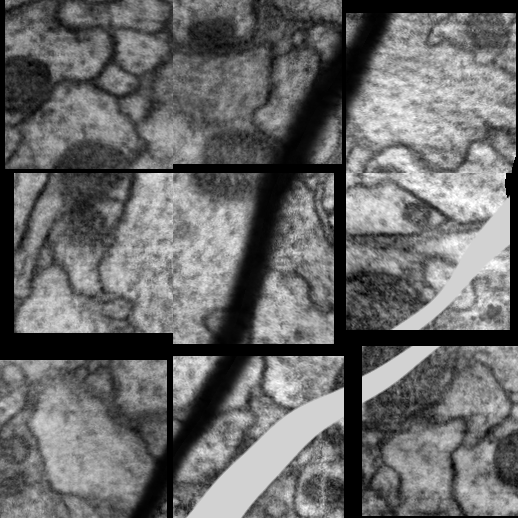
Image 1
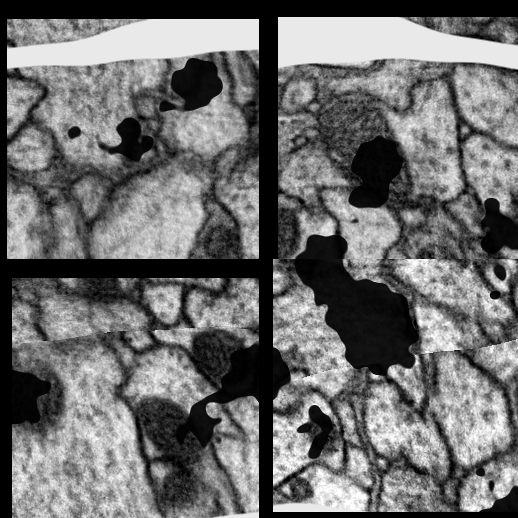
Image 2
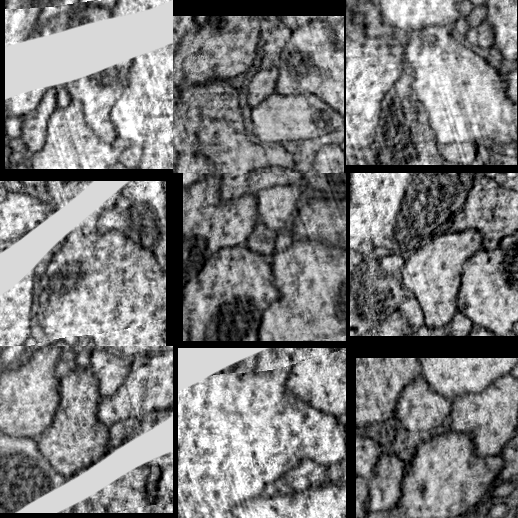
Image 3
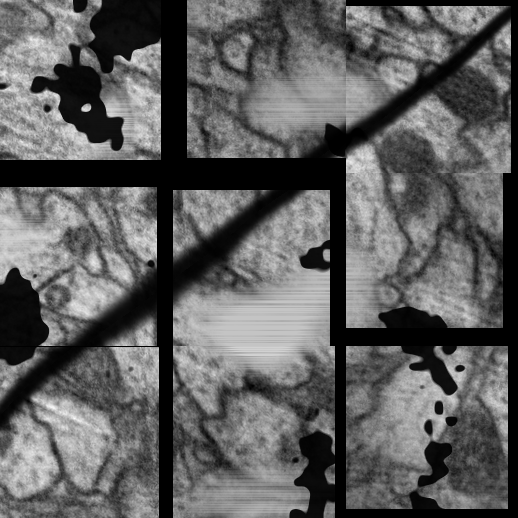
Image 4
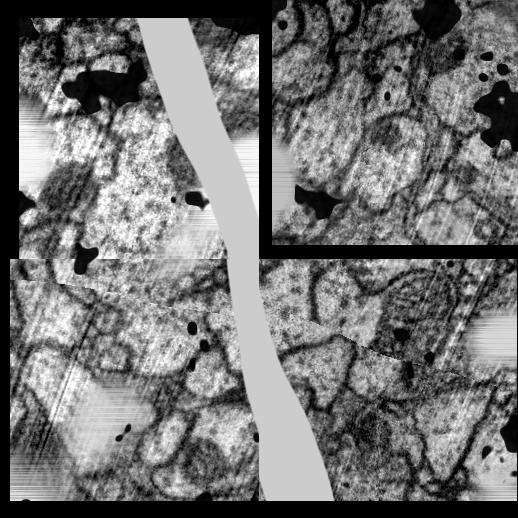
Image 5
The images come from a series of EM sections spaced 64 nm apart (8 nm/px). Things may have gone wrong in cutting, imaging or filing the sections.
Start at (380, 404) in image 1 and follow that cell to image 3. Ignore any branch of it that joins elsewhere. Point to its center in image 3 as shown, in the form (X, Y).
(399, 202)

